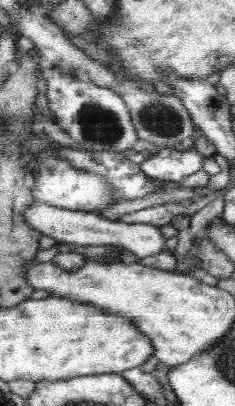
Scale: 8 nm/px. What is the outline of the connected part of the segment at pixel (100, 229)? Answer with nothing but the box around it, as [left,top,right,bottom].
[24,200,167,259]

